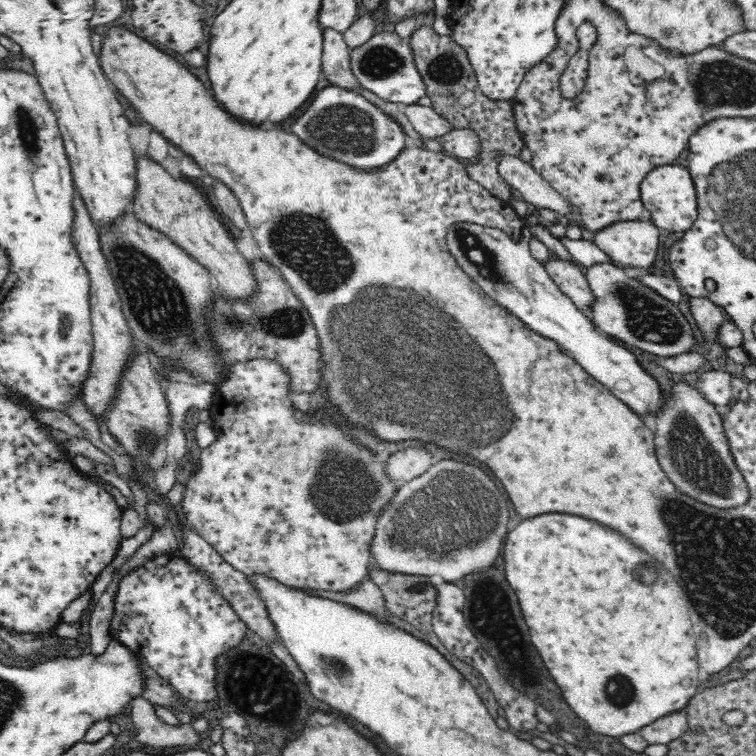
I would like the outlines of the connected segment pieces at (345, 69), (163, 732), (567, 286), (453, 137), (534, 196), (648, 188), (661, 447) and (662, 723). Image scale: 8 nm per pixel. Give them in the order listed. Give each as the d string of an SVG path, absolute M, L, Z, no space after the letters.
M322 28L323 49L321 54L321 72L332 86L348 92L360 92L362 85L354 76L351 67L351 50L344 40L343 33L333 28Z
M134 695L129 702L132 720L137 728L137 740L152 747L198 746L204 734L197 732L191 724L171 726L155 715L152 705L140 695Z
M554 256L550 257L550 262L545 266L546 271L553 281L560 287L560 290L591 316L592 306L596 302L596 297L588 284L584 274L584 269L577 263L564 262Z
M450 130L446 134L438 136L436 142L444 153L450 154L459 160L474 162L478 154L478 138L473 130Z
M503 157L499 164L499 174L537 210L549 209L564 216L578 212L574 204L563 198L548 181L534 171L531 164L518 158Z
M658 166L642 180L639 193L644 209L650 213L651 223L660 230L687 231L697 219L698 202L688 168Z
M680 384L673 388L672 398L664 410L652 423L656 429L655 448L660 466L676 488L699 503L720 510L738 508L750 502L750 487L734 461L724 432L723 418L715 405L708 402L697 389Z
M686 707L681 708L657 718L654 722L646 726L641 726L638 732L649 745L668 745L673 740L680 738L689 729L687 727L687 714L688 709Z

